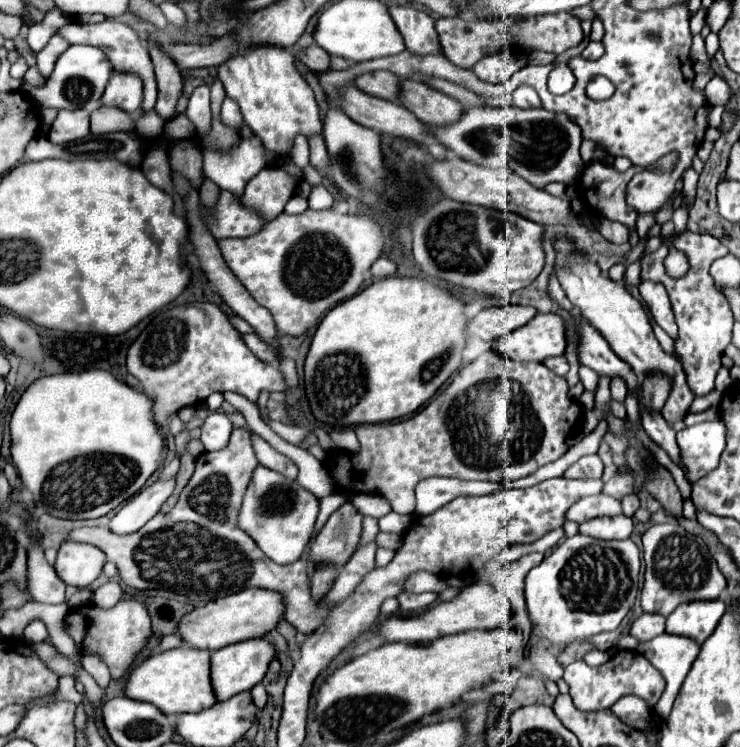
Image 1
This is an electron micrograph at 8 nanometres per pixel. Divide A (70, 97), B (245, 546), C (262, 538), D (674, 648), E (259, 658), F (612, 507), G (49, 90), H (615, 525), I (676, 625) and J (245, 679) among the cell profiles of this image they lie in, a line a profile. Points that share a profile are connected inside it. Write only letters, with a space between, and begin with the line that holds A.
A G
B
C
D
E J
F
H
I

